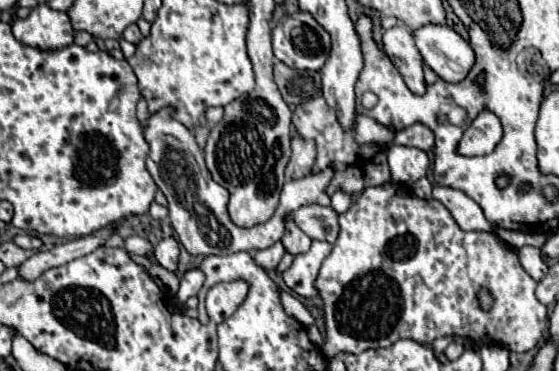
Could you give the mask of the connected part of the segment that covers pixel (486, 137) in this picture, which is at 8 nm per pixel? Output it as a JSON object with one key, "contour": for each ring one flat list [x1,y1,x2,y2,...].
{"contour":[[482,111,464,131,458,143,458,155,474,157,491,153,503,136,500,120,490,111]]}

